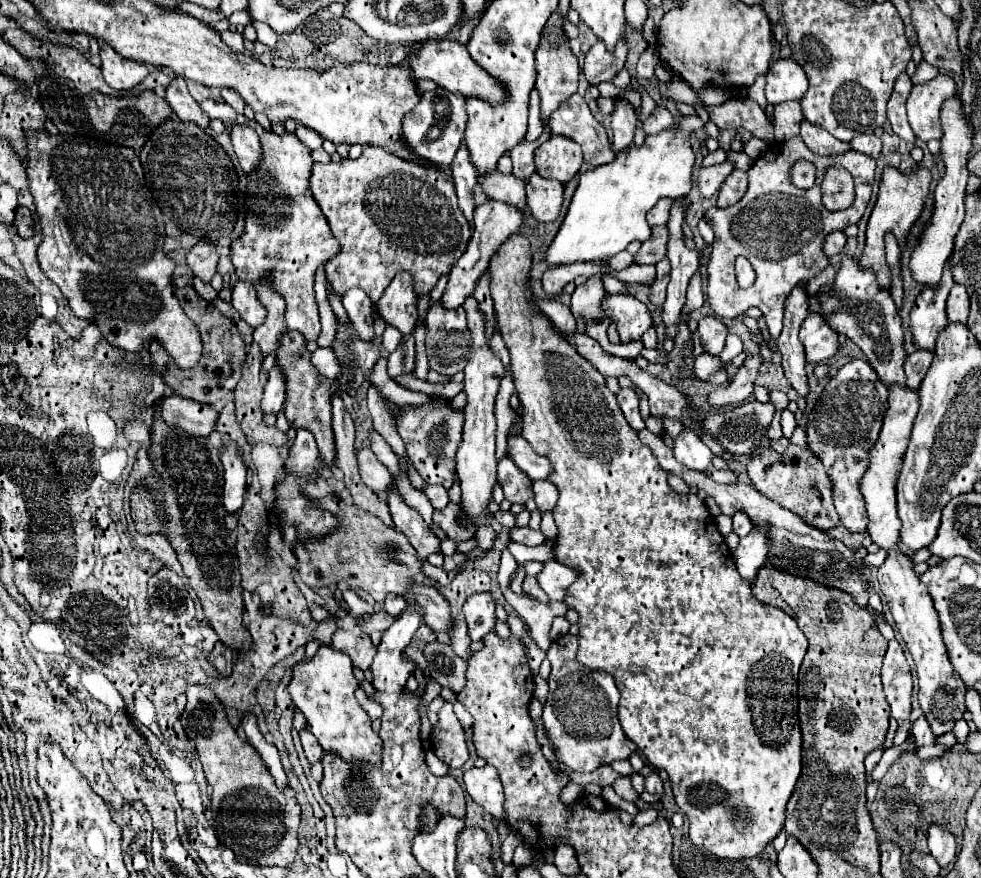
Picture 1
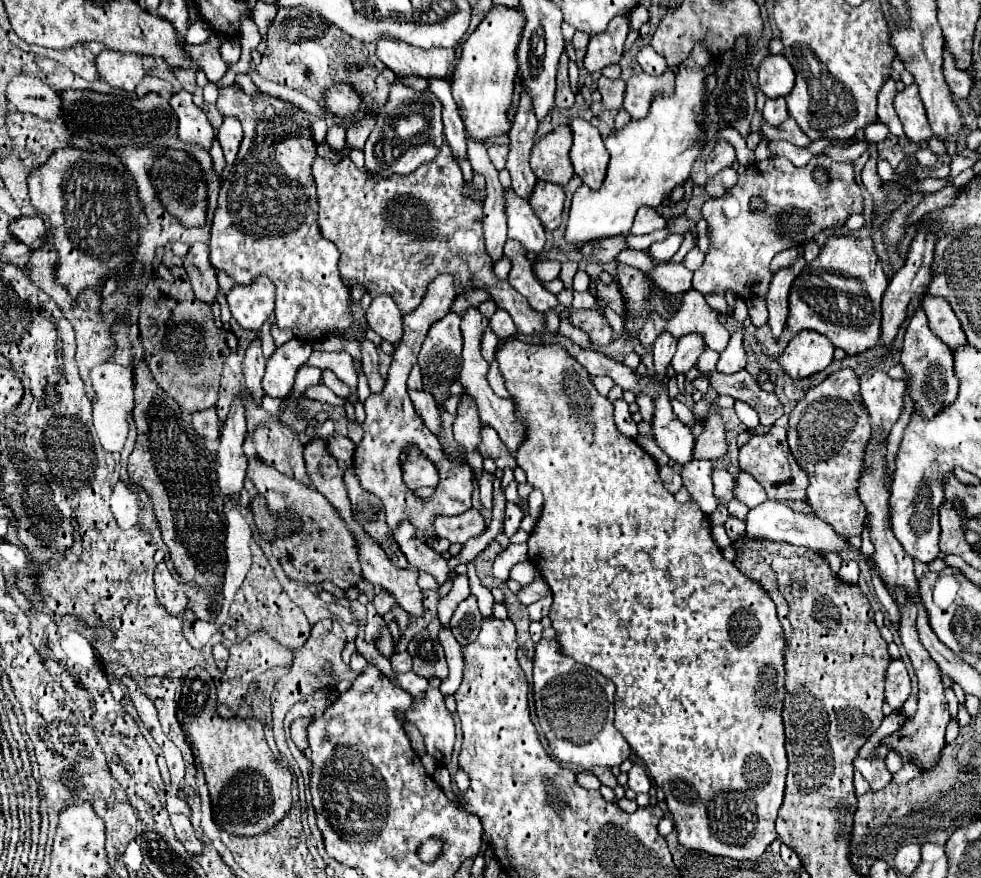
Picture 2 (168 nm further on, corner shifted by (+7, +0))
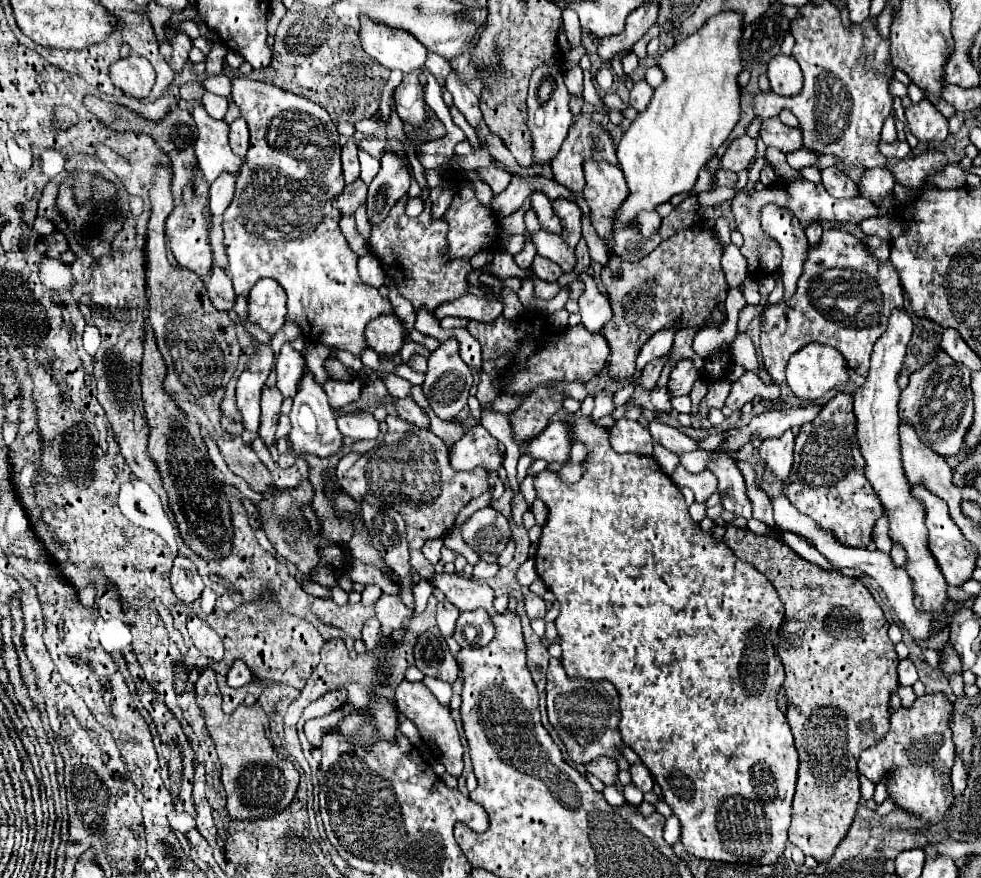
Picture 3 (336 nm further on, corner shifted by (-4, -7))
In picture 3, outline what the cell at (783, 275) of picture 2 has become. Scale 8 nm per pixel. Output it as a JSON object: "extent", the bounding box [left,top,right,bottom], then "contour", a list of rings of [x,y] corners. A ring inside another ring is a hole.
{"extent":[761,204,809,298],"contour":[[[767,204],[761,208],[761,228],[779,242],[783,250],[783,264],[781,264],[781,280],[783,280],[783,298],[795,294],[797,280],[803,274],[803,264],[807,260],[809,244],[799,220],[781,206]]]}

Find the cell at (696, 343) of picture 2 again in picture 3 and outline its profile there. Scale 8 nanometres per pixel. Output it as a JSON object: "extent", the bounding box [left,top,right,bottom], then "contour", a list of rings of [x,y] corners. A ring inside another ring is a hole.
{"extent":[669,358,699,396],"contour":[[[685,358],[681,362],[677,362],[677,366],[673,368],[671,376],[669,376],[669,392],[671,396],[679,396],[679,394],[689,394],[691,392],[691,386],[693,382],[699,378],[697,374],[697,368],[693,366],[693,360],[691,358]]]}

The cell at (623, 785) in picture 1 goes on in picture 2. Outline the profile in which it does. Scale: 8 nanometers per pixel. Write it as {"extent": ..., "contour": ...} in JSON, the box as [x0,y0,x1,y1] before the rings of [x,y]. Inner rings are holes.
{"extent":[592,767,616,787],"contour":[[[596,767],[596,769],[592,769],[592,773],[600,779],[600,783],[602,785],[608,785],[608,787],[616,787],[616,777],[612,775],[612,771],[610,769],[604,769],[604,767]]]}

